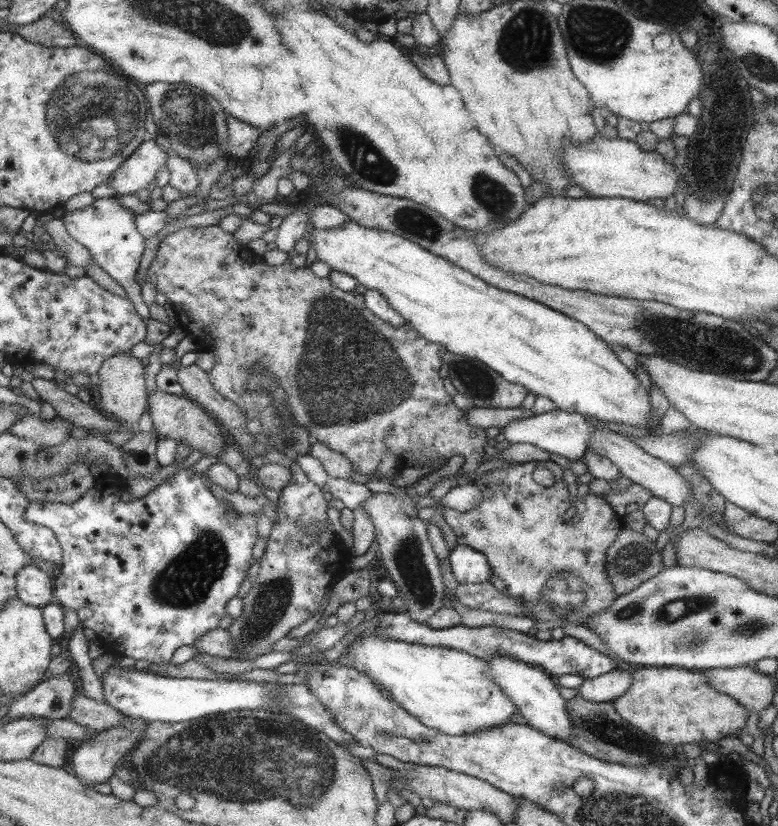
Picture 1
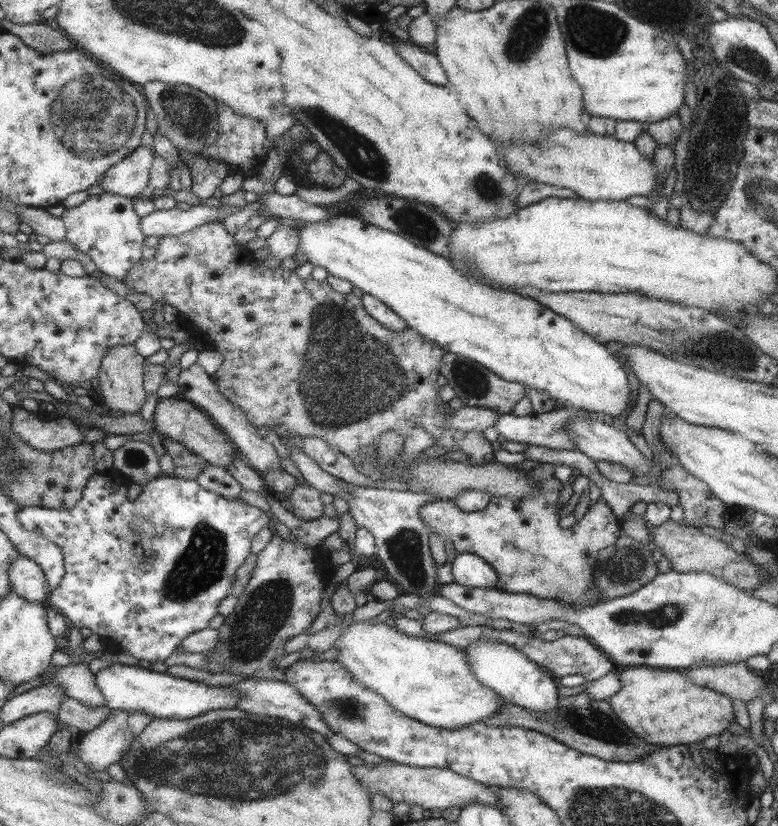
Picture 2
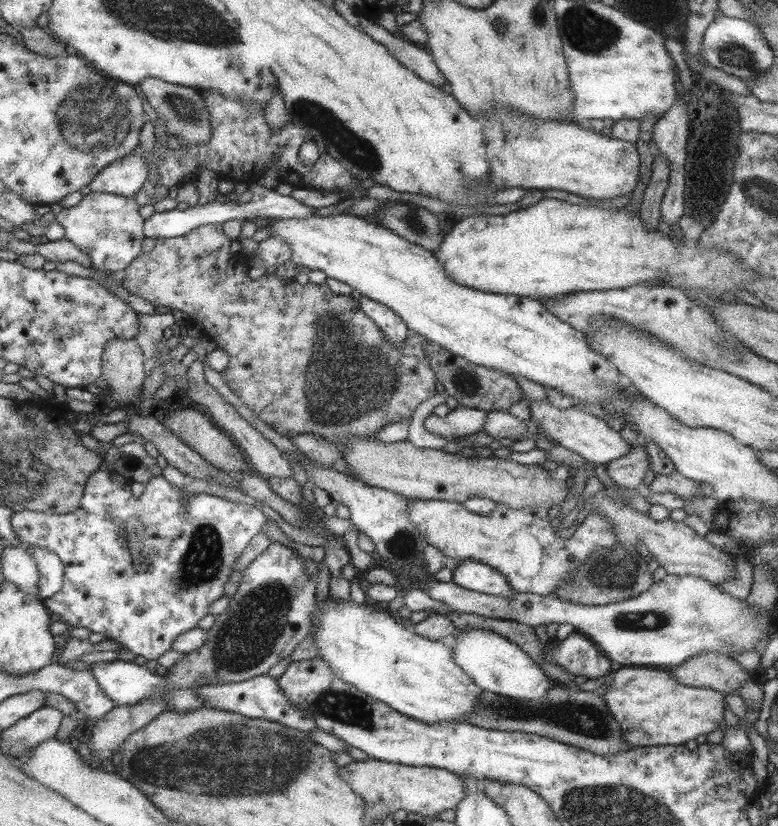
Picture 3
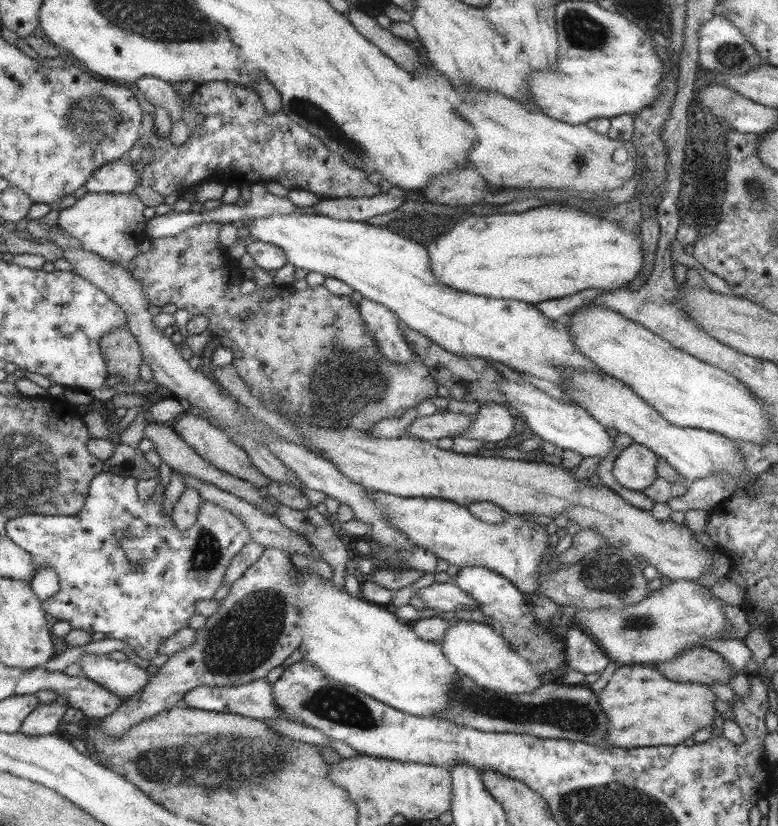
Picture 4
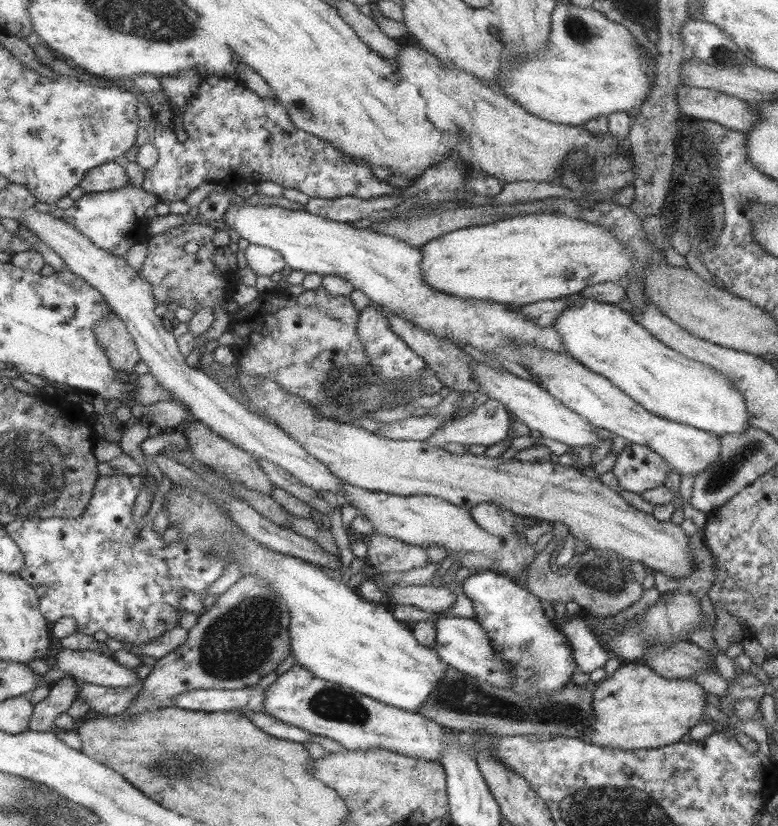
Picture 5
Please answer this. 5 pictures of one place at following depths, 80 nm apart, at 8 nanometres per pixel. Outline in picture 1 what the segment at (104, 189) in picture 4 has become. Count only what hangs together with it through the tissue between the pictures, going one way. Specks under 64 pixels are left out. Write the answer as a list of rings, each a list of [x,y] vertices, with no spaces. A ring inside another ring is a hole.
[[[148,137],[133,155],[115,171],[109,186],[116,190],[116,196],[137,194],[139,190],[153,184],[157,170],[167,162],[168,154],[155,138]]]

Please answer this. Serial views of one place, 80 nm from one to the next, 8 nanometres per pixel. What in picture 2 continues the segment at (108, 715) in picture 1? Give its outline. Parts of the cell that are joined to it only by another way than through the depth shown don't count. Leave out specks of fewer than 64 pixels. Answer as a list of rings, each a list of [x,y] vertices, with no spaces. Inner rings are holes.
[[[65,697],[59,706],[59,714],[56,715],[61,723],[70,725],[74,730],[80,730],[77,735],[80,739],[95,730],[105,720],[109,711],[107,706],[86,706],[76,698]]]

